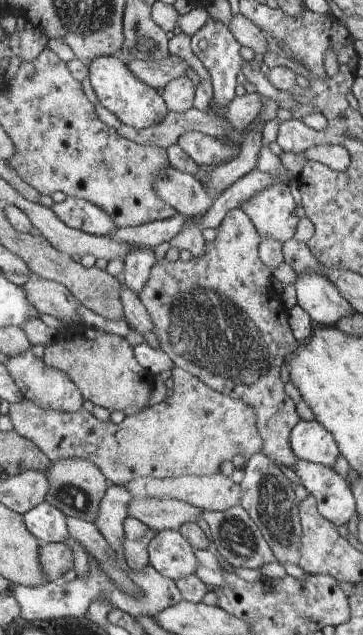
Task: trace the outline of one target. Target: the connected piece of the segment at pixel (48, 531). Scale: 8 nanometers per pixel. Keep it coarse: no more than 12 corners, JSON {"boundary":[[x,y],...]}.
{"boundary":[[47,501],[24,513],[42,544],[69,538],[67,516]]}

